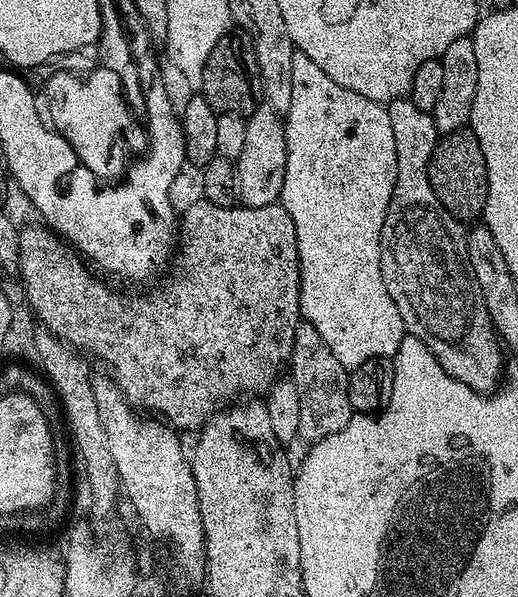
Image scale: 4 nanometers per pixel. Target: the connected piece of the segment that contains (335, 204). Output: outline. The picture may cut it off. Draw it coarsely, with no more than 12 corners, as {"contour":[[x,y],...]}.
{"contour":[[292,53],[279,203],[300,315],[351,370],[406,335],[380,269],[385,105]]}

